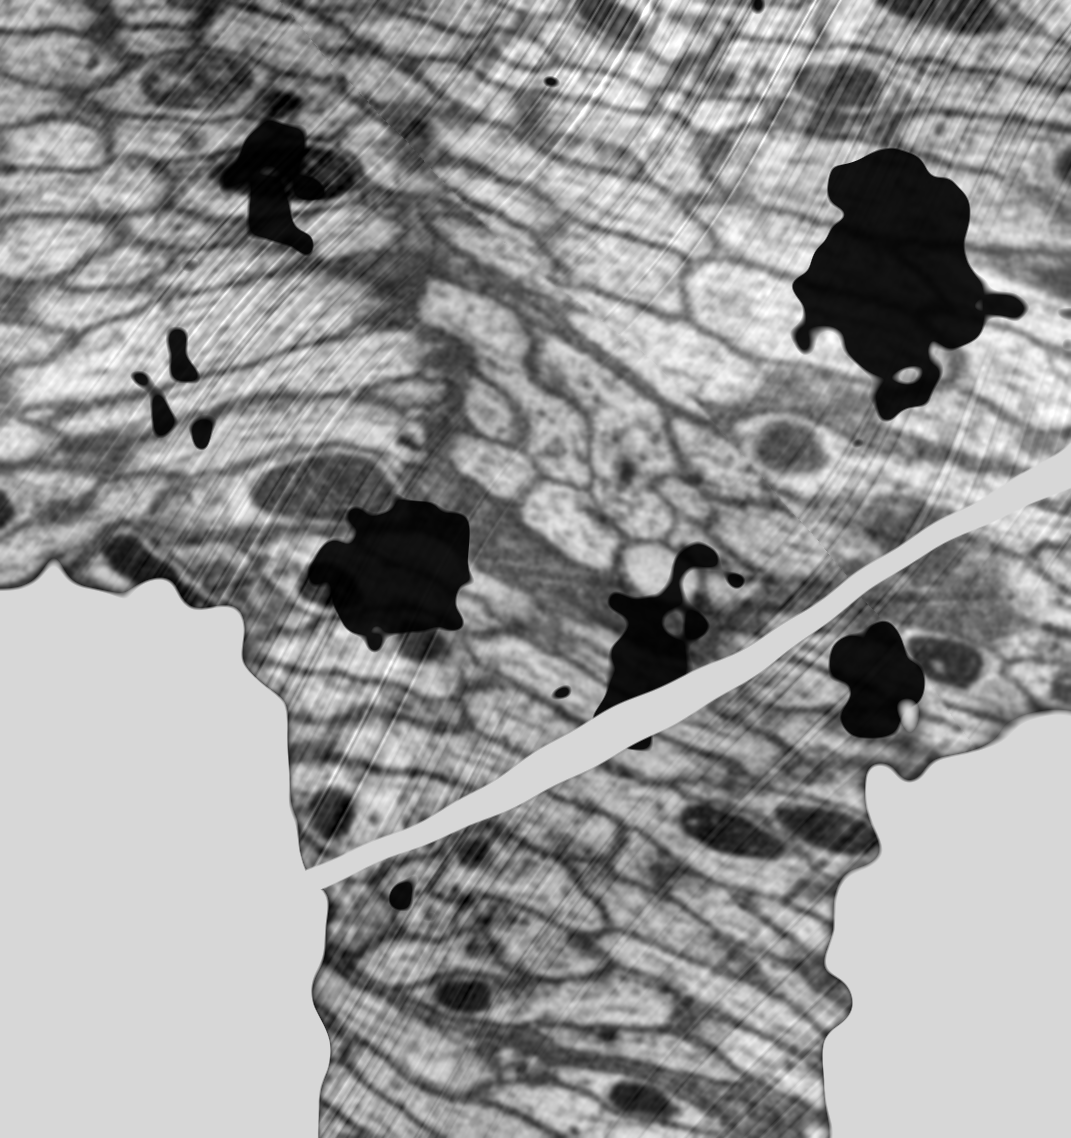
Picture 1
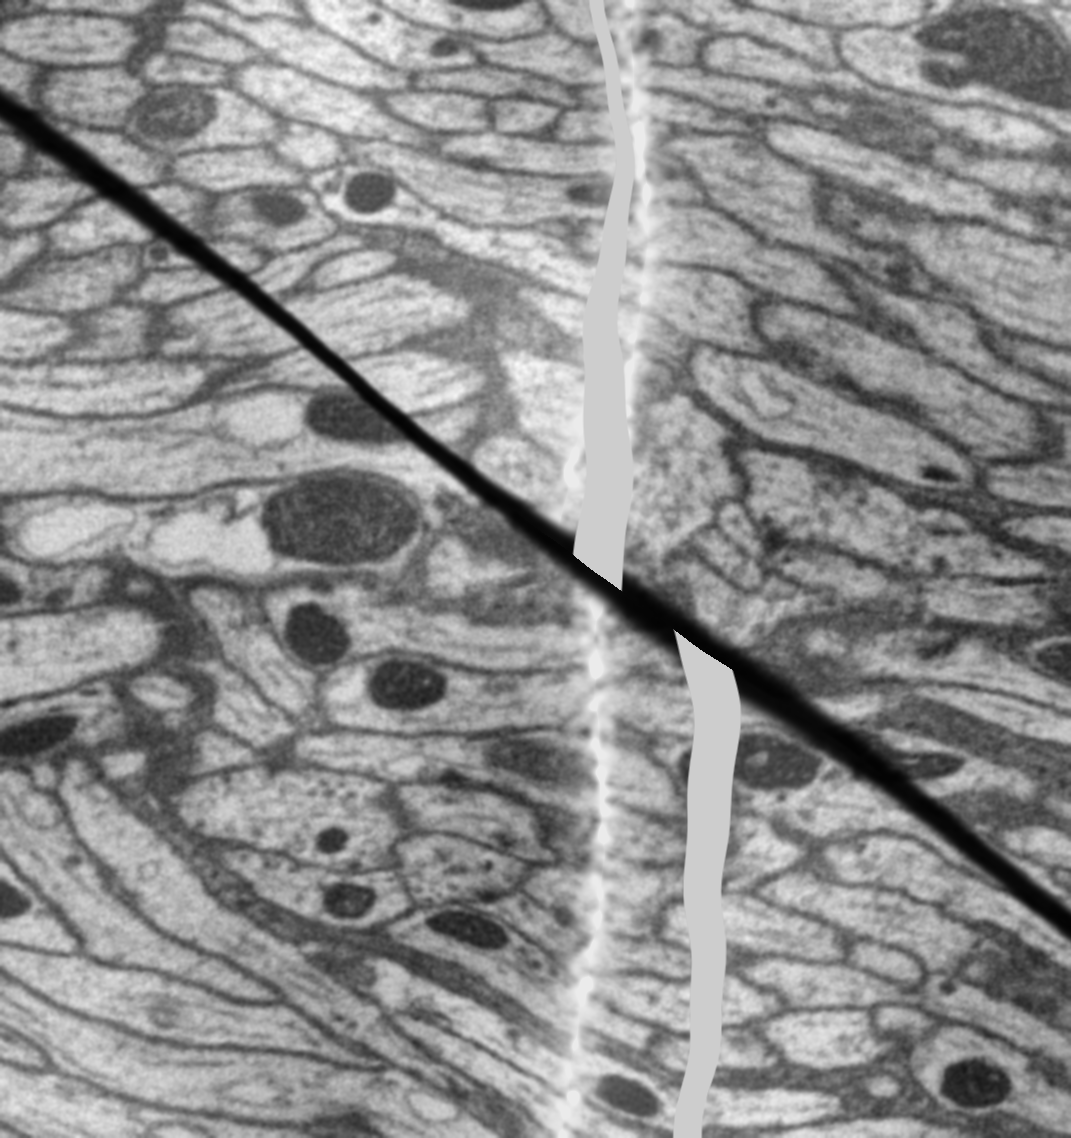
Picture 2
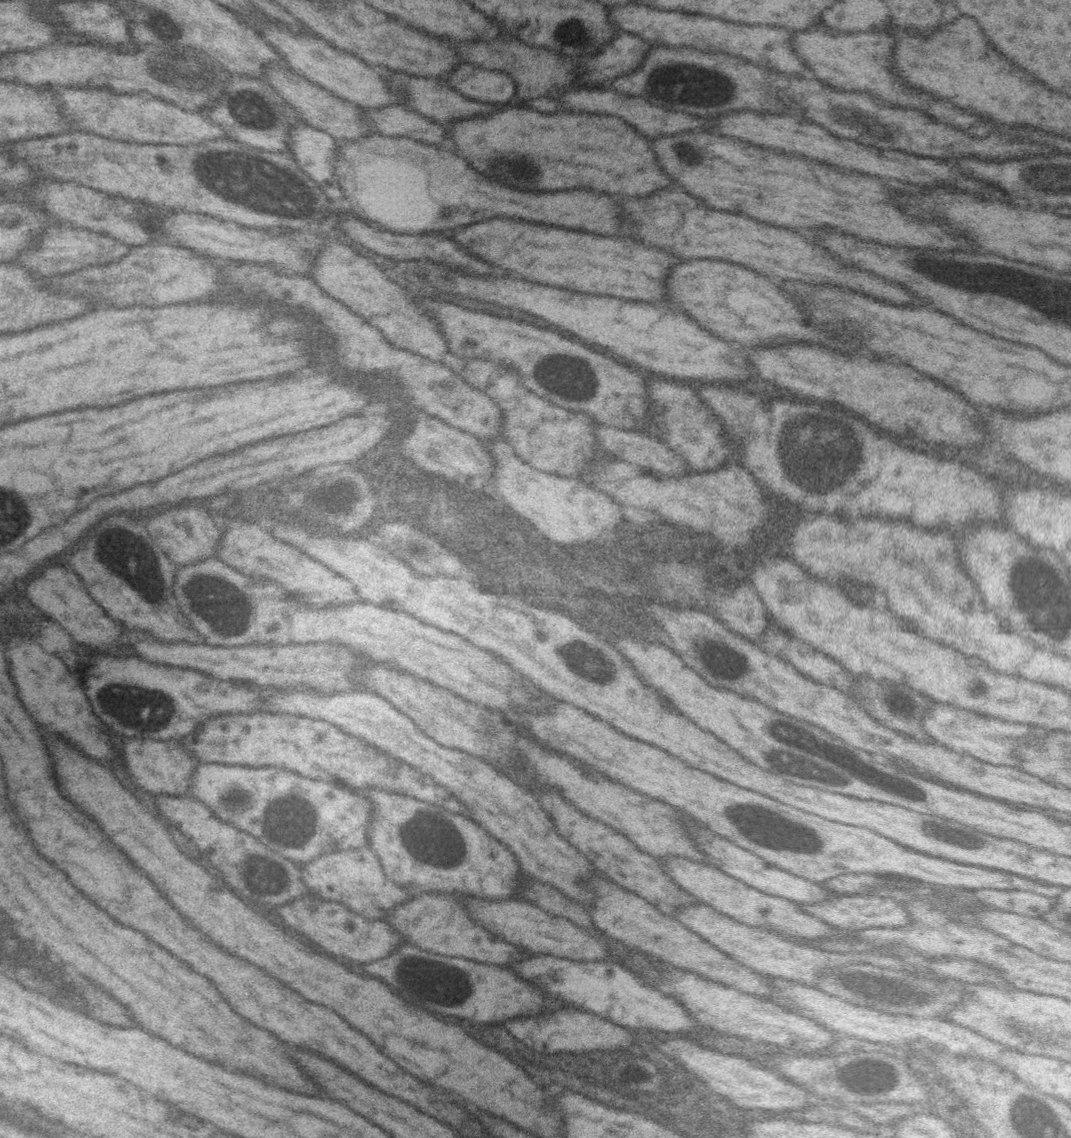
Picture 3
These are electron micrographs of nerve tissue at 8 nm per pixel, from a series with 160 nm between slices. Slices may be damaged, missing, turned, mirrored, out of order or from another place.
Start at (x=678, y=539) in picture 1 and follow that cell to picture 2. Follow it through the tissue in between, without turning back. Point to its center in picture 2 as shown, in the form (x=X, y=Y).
(x=745, y=572)

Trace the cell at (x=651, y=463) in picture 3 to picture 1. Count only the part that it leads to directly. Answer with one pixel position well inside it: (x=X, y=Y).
(x=692, y=502)

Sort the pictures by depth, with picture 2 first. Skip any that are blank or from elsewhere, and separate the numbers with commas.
2, 1, 3

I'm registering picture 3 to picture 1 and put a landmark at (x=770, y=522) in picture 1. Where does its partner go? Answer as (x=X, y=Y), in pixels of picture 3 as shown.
(x=778, y=510)

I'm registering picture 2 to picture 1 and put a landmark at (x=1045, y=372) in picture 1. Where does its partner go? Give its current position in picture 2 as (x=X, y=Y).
(x=1069, y=427)

